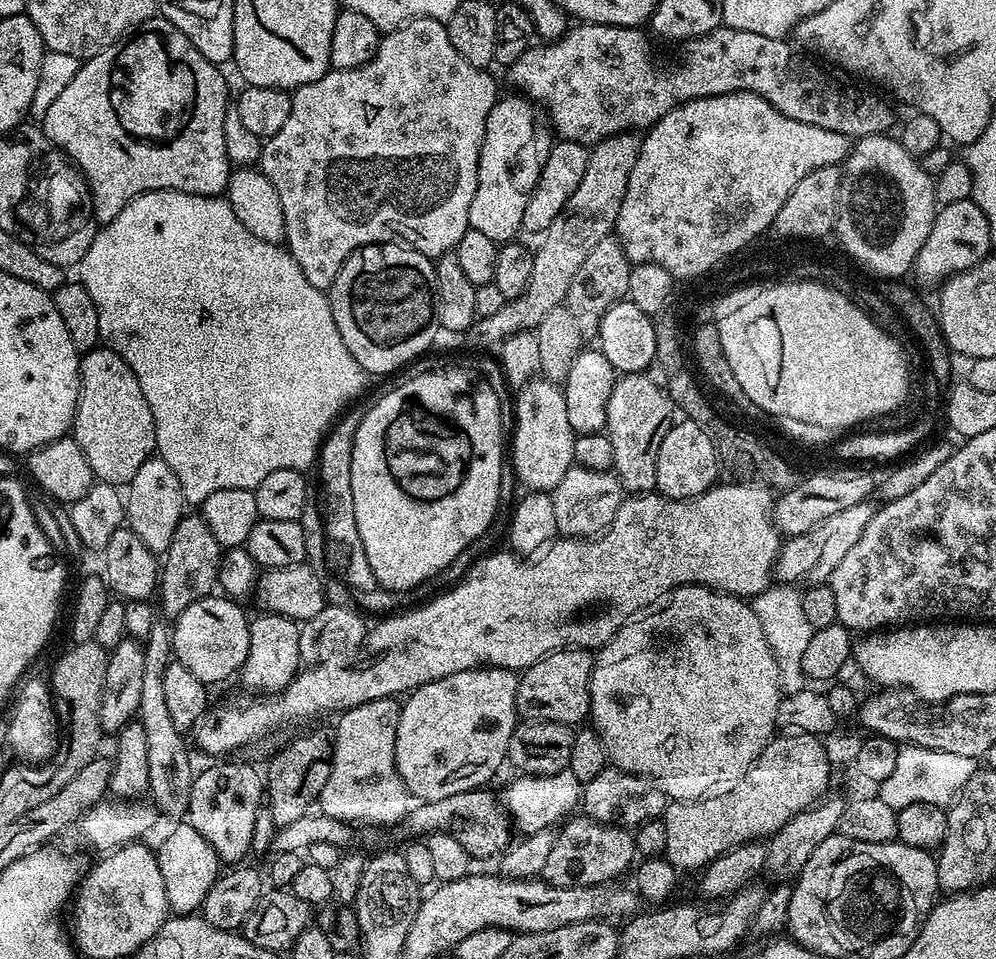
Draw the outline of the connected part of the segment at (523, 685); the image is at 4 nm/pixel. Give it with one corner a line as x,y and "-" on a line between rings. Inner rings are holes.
561,648
559,652
552,652
523,669
518,676
520,685
516,691
517,713
525,721
545,720
569,726
587,721
592,707
590,678
593,659
591,651
582,648

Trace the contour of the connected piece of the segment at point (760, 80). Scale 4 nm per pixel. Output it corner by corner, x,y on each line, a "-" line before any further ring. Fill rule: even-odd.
577,23
557,40
540,42
527,48
522,58
507,65
508,80
516,87
513,89
517,93
527,96
543,109
559,139
585,146
597,144
620,132
647,130
680,104
731,92
758,94
788,118
842,133
849,140
879,136
892,130
894,112
879,91
861,84
845,73
822,68
816,64
818,62
815,59
798,54
788,45
787,39
766,38
762,34
750,34
750,30
721,26
696,40
687,41
683,45
684,53
673,64
659,68
656,56
652,53
651,42
640,32
643,31
639,27
619,28
613,24

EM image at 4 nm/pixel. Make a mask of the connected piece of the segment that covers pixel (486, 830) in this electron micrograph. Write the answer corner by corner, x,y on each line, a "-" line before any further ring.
473,790
454,794
450,798
417,803
410,813
413,830
421,834
451,832
458,838
458,842
462,842
462,846
466,846
469,857
499,857
510,844
510,839
508,840
510,817
503,803
484,791
488,790

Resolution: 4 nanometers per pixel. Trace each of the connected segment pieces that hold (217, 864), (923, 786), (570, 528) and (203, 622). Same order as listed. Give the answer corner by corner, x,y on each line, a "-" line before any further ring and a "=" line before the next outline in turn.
180,823
165,834
164,841
160,848
155,849
155,853
158,870
162,870
162,882
166,882
169,909
177,916
187,916
203,909
206,894
210,894
210,886
214,886
214,882
222,875
222,861
214,846
210,846
210,842
206,842
206,838
202,838
202,834
198,834
192,824
=
906,744
898,754
898,766
894,774
878,785
878,795
886,806
897,810
914,802
930,802
941,806
951,805
966,782
978,771
977,758
962,758
962,754
946,754
916,744
=
574,464
551,492
557,533
566,538
594,538
607,531
616,517
624,491
615,473
594,471
=
224,594
204,596
198,602
186,606
186,610
182,610
182,614
175,617
171,625
172,655
175,663
186,666
186,670
190,670
190,674
194,674
194,678
198,678
206,686
220,684
231,676
233,679
246,662
246,654
250,650
250,630
248,629
250,616
236,604
239,603
235,599

